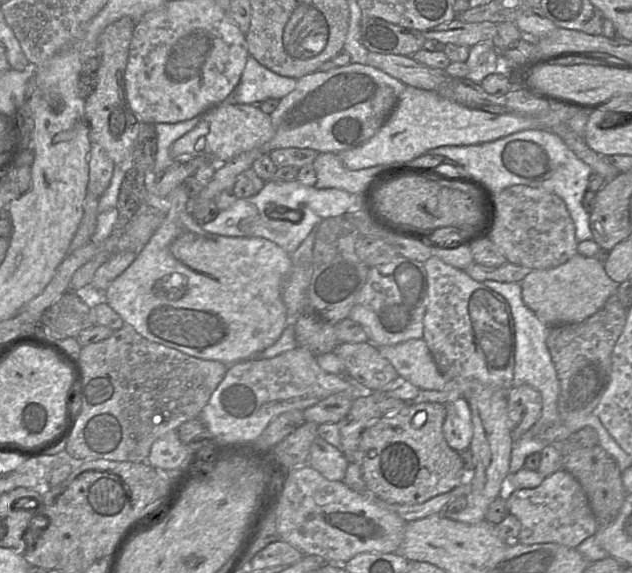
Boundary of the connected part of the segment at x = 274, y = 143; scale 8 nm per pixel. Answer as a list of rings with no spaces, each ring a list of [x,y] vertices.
[[[352,63],[332,68],[327,71],[315,71],[297,79],[295,88],[286,96],[279,99],[276,109],[270,114],[274,136],[261,147],[241,153],[225,163],[217,164],[213,178],[204,186],[196,197],[189,198],[187,211],[192,215],[194,208],[215,198],[225,190],[233,190],[237,177],[252,167],[253,162],[262,154],[280,148],[307,148],[318,153],[339,153],[351,150],[366,143],[387,121],[394,110],[399,96],[405,89],[399,80],[367,64]]]

